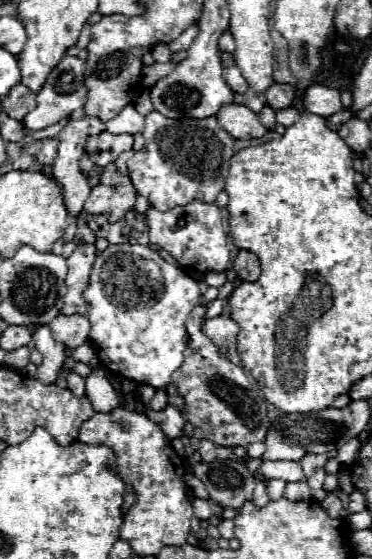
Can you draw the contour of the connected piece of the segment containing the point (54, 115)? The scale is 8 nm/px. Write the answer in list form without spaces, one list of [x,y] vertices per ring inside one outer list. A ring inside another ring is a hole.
[[[65,55],[61,59],[61,63],[47,77],[43,89],[37,93],[37,107],[25,115],[25,119],[23,119],[25,127],[31,131],[39,131],[39,129],[45,129],[47,125],[59,123],[61,119],[69,117],[73,111],[81,109],[85,105],[85,99],[87,99],[87,87],[83,81],[83,71],[85,71],[83,59]]]

